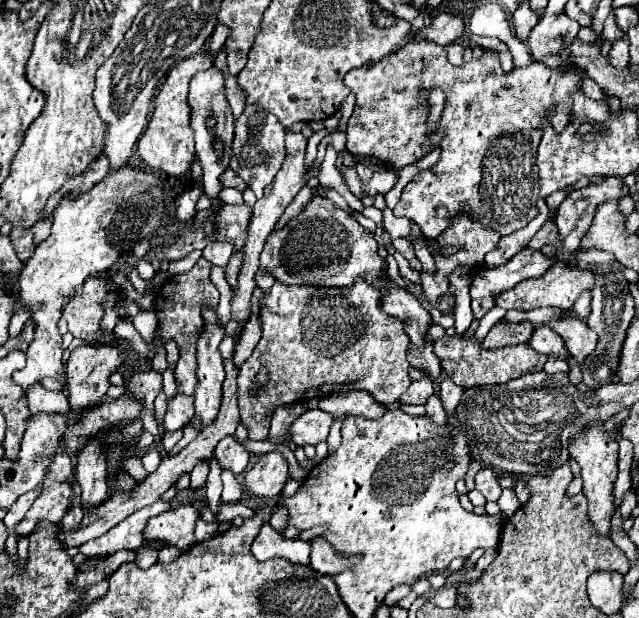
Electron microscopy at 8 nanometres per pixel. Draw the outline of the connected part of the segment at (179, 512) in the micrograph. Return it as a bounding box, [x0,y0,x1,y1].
[144,504,198,550]

